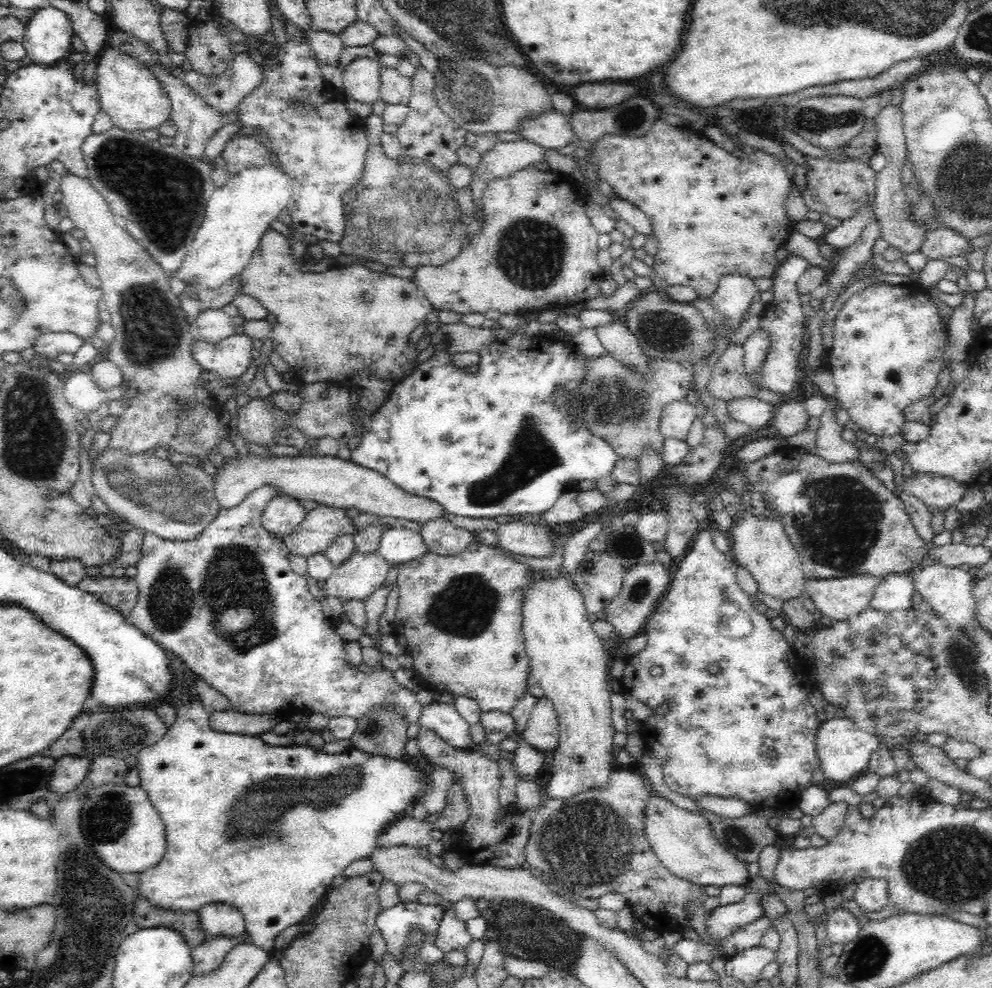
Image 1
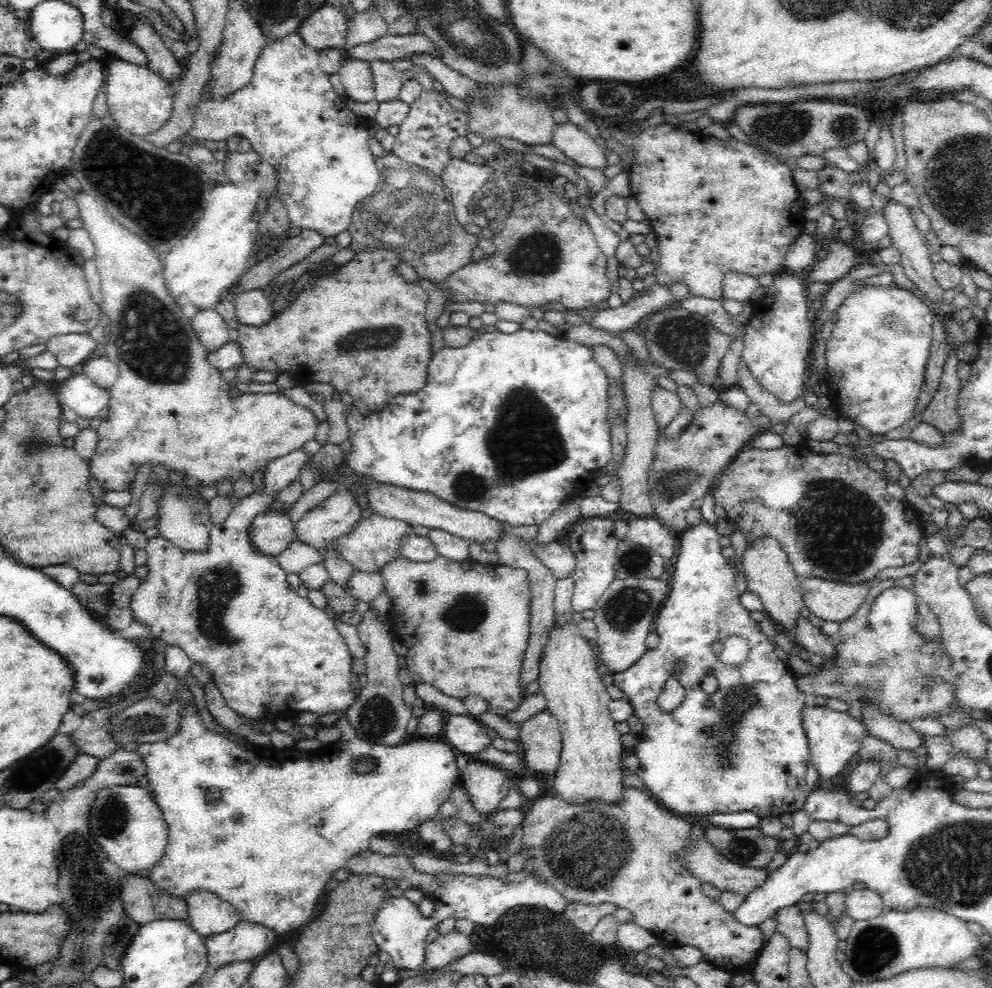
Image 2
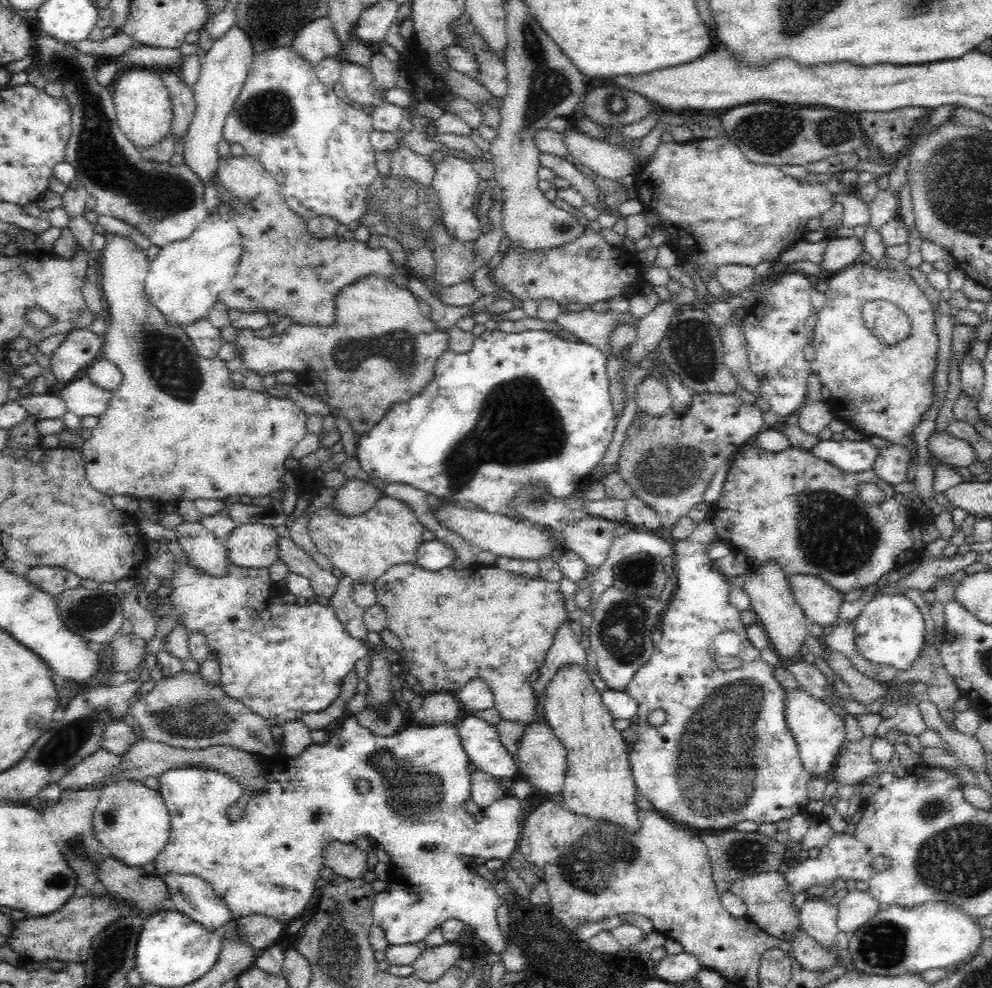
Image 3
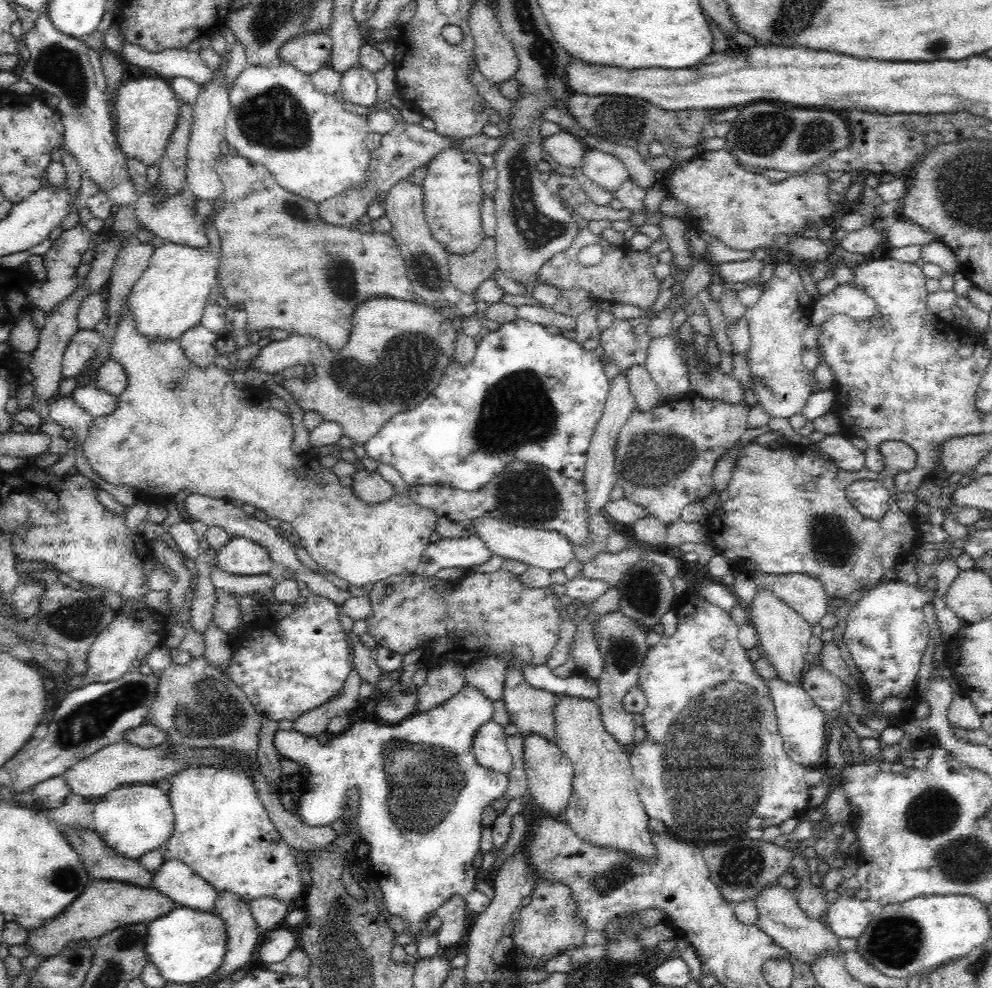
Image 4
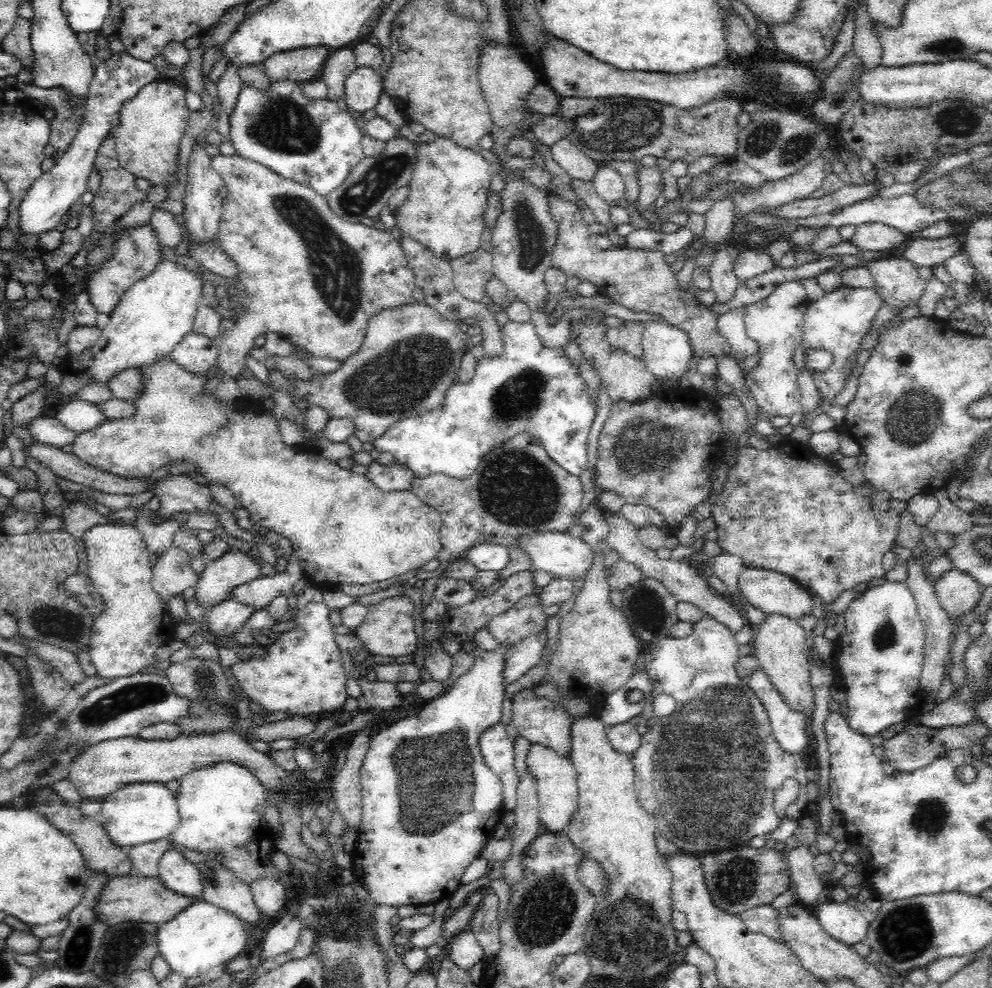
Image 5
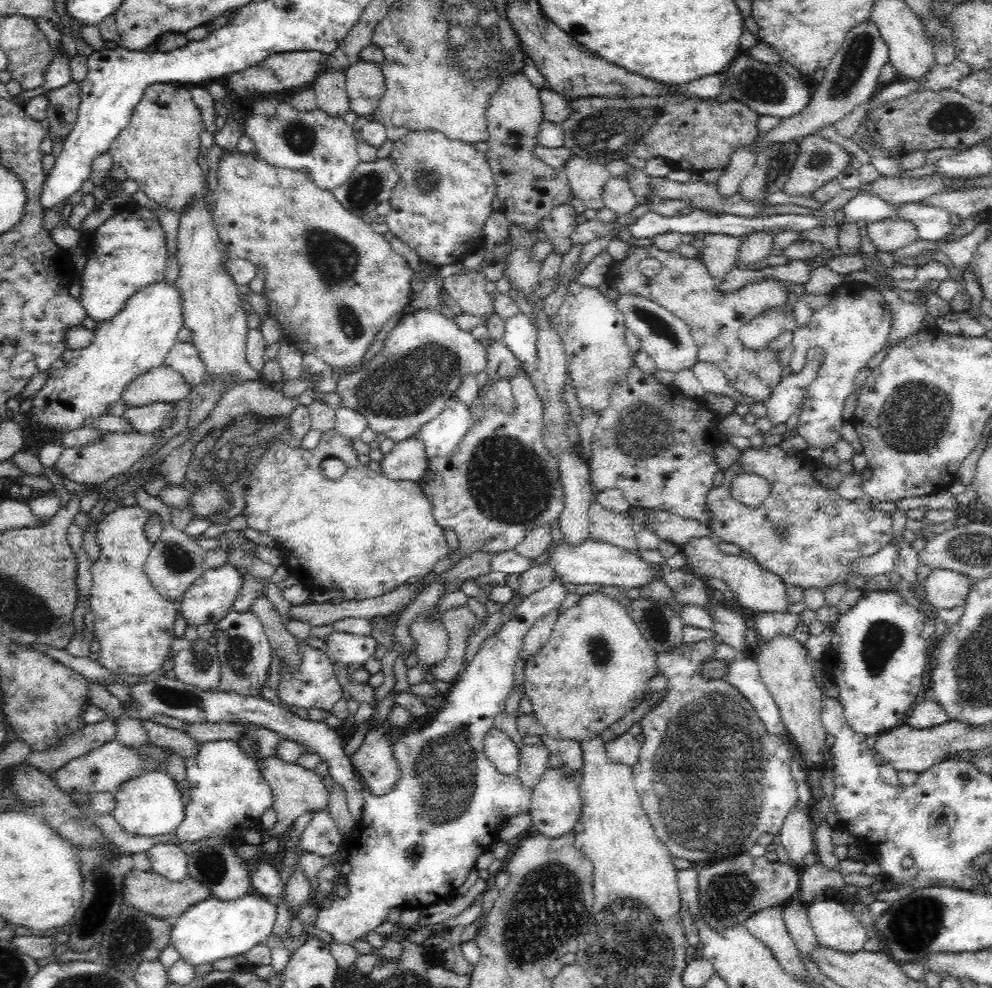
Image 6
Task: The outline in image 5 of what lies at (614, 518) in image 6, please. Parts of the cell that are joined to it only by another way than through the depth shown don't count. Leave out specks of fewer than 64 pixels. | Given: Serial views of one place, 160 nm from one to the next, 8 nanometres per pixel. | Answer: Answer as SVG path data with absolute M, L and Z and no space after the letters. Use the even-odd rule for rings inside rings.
M607 513L605 521L609 526L609 535L607 541L610 548L614 548L619 554L619 558L630 562L640 569L642 576L648 578L655 578L659 580L676 598L677 602L691 602L697 606L704 615L715 618L718 622L723 622L732 632L738 632L744 625L746 625L747 618L740 613L729 601L723 599L707 582L706 578L702 578L698 571L692 566L688 565L685 560L676 561L671 559L660 559L656 555L656 551L649 549L638 541L638 530L626 517L615 513Z

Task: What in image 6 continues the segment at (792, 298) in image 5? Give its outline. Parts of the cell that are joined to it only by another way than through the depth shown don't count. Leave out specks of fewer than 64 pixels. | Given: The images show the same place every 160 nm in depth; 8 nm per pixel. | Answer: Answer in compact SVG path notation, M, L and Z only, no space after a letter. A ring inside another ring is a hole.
M790 299L782 307L765 311L758 318L746 322L739 330L739 339L746 348L759 351L780 334L792 334L798 328L796 324L793 300ZM810 348L802 371L794 374L786 372L763 400L767 408L767 418L776 425L786 422L802 406L808 386L816 378L825 360L826 354L821 348Z

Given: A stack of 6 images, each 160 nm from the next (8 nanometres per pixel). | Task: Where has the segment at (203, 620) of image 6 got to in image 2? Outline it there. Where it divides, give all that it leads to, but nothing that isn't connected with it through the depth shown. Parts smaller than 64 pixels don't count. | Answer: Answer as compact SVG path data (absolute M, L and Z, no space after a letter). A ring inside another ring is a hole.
M267 510L252 521L249 537L258 552L277 556L295 540L295 525L287 512Z

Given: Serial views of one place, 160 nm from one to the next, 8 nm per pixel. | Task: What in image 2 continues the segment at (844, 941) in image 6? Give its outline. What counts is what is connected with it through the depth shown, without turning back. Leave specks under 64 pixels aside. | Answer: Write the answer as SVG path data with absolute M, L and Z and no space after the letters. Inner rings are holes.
M869 888L854 889L849 895L845 895L844 913L856 921L880 916L885 910L882 897Z

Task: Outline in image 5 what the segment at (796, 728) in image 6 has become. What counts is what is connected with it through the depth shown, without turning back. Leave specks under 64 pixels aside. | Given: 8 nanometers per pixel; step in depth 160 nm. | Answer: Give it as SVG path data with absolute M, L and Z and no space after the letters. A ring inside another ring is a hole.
M778 613L765 615L760 624L754 626L752 638L753 655L758 658L763 671L773 682L776 690L780 691L782 699L794 711L812 716L814 711L814 694L809 683L810 649L806 645L806 630L797 619L782 616Z

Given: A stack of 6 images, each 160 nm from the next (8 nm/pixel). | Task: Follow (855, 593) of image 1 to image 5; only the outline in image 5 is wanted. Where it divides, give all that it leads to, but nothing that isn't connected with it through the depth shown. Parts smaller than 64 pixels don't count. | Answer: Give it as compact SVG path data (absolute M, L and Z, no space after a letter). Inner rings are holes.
M757 568L745 569L738 579L739 592L753 607L765 615L778 613L790 618L802 618L813 614L813 595L791 576Z

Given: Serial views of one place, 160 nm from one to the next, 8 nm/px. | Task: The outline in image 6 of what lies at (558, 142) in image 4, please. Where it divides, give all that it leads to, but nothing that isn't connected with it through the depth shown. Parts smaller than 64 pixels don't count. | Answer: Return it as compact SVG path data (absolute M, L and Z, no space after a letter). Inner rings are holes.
M572 154L566 164L562 164L573 194L580 198L587 208L604 207L601 194L602 186L612 176L602 163L595 163Z

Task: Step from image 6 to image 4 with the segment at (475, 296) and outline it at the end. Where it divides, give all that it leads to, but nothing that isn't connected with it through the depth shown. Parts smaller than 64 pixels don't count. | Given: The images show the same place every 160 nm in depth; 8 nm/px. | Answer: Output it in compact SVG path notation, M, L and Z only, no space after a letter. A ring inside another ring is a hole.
M486 237L471 254L447 257L451 284L464 294L472 295L484 280L493 276L499 266L496 238Z

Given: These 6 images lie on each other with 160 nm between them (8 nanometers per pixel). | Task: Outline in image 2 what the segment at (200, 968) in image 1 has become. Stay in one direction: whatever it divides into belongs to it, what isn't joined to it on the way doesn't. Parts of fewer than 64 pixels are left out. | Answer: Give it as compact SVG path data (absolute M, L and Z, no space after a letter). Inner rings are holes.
M240 921L232 930L204 938L209 970L234 960L256 958L268 952L274 944L274 931L252 922Z

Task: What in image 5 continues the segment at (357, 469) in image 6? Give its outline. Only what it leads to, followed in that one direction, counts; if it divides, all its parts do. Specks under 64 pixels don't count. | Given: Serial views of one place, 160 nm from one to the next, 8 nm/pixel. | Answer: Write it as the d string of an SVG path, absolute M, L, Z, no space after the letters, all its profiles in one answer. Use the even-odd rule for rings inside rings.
M168 354L161 360L153 364L145 365L144 367L136 369L141 375L142 390L140 396L134 400L134 414L128 418L107 419L98 424L92 430L80 433L72 443L73 453L86 464L99 468L104 472L110 473L119 477L142 477L150 476L152 472L170 464L186 463L192 466L197 472L206 479L206 486L220 484L235 496L239 506L248 509L251 514L253 524L261 526L261 530L277 532L281 536L286 536L293 544L292 549L295 550L295 555L302 565L306 578L315 585L323 583L339 584L348 582L348 584L372 584L372 582L382 582L383 580L390 580L396 576L403 576L406 572L411 572L414 568L420 568L422 564L437 558L439 556L441 545L440 531L442 526L442 517L436 509L432 509L429 505L421 502L416 495L413 495L409 490L398 492L382 492L376 486L372 485L364 475L356 474L350 469L341 468L336 461L324 458L317 450L314 453L304 452L300 453L300 448L288 446L282 443L282 437L278 431L278 420L275 419L272 413L264 414L261 412L243 413L236 410L233 404L224 402L217 398L214 393L206 393L205 386L208 376L192 375L192 372L182 368L174 359Z

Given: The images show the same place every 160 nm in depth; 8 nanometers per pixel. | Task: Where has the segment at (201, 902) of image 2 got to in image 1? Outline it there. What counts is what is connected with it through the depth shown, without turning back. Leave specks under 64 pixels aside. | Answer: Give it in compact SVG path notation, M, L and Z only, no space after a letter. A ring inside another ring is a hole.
M209 904L199 910L201 929L213 938L232 937L246 932L244 915L232 905Z

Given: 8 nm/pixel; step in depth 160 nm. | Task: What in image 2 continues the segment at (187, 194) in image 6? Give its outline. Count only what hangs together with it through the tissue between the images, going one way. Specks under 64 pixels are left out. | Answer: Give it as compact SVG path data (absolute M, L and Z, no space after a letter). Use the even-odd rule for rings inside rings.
M119 57L108 60L105 70L105 85L102 90L106 95L107 114L119 127L143 137L168 122L173 113L176 86L148 67L120 60Z

